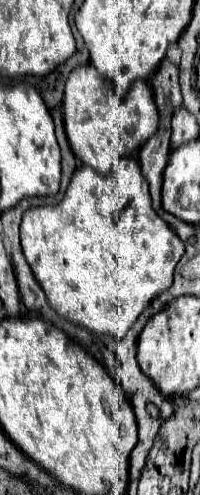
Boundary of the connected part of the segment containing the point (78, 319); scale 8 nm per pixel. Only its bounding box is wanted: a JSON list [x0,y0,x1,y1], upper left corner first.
[20,157,184,339]

